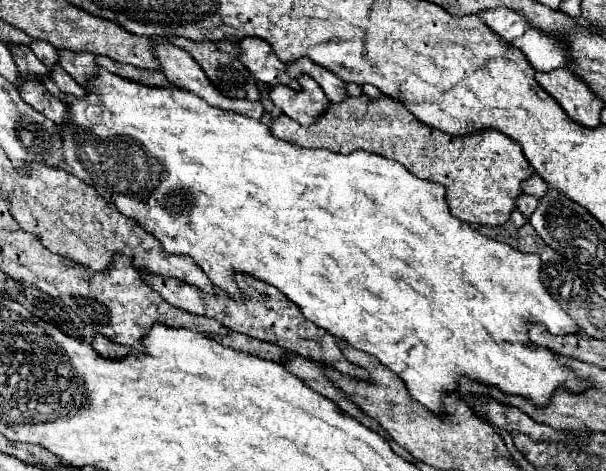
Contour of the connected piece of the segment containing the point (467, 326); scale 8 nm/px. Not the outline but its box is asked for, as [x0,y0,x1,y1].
[56,66,590,414]

